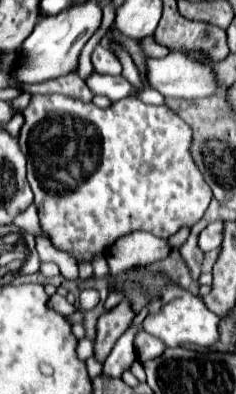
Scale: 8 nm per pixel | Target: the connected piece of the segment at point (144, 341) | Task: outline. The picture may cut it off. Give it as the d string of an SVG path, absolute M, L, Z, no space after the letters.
M141 331L135 337L135 349L137 349L139 361L149 361L149 359L159 357L165 351L165 343L163 341L157 341L157 337Z

